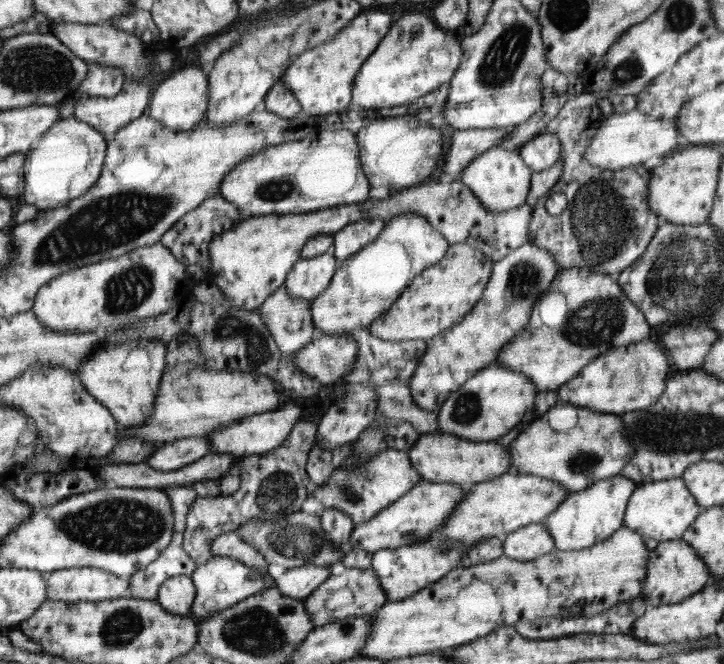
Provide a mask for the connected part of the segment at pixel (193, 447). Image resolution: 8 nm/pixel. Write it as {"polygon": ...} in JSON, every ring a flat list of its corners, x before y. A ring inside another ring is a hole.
{"polygon":[[206,437,176,439,156,447,144,463,159,471,178,471,179,468,204,459,211,453,212,448]]}

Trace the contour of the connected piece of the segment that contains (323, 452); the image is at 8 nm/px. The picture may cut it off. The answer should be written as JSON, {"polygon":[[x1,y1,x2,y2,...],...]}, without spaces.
{"polygon":[[317,444,311,448,308,457,307,472,310,474,311,484,323,484,326,482,339,465,350,456,351,451,347,448,328,450,320,448]]}

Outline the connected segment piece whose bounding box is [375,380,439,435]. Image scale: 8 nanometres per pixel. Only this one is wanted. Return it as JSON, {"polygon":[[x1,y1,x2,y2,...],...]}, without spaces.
{"polygon":[[393,380,382,386,375,386,375,393,379,396,378,412,384,418,407,420,419,435,439,431,439,412,423,411,420,405,414,402,410,389,405,384]]}

